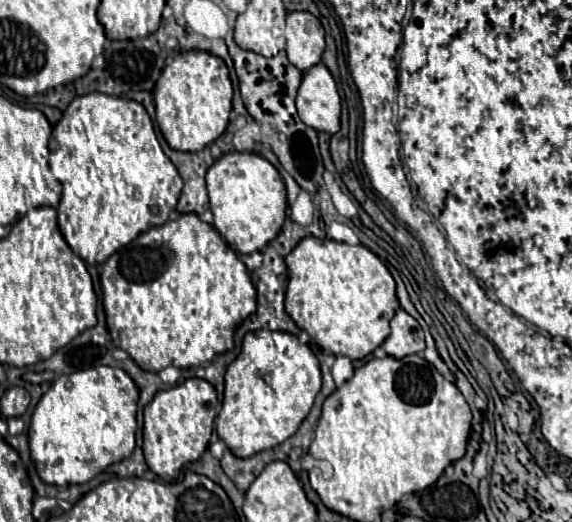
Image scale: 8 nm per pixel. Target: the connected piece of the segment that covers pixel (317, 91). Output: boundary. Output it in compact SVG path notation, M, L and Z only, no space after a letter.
M319 63L313 69L303 73L303 83L301 83L299 93L297 93L297 111L299 111L301 121L305 125L313 127L315 131L331 133L331 135L339 131L339 127L341 127L341 121L339 121L339 117L341 117L341 99L339 99L336 82L333 81L329 69L323 63Z

